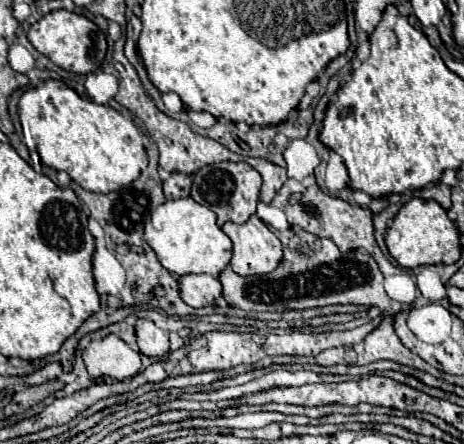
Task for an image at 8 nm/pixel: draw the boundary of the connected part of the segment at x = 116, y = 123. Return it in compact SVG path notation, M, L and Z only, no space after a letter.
M46 80L42 86L28 88L18 102L18 114L23 130L23 141L30 152L40 154L41 161L54 168L64 170L78 182L84 190L90 192L114 192L130 182L134 182L142 168L148 164L144 142L140 130L134 126L132 120L126 120L118 110L110 106L94 104L90 98L78 96L72 88L68 88L60 80Z

